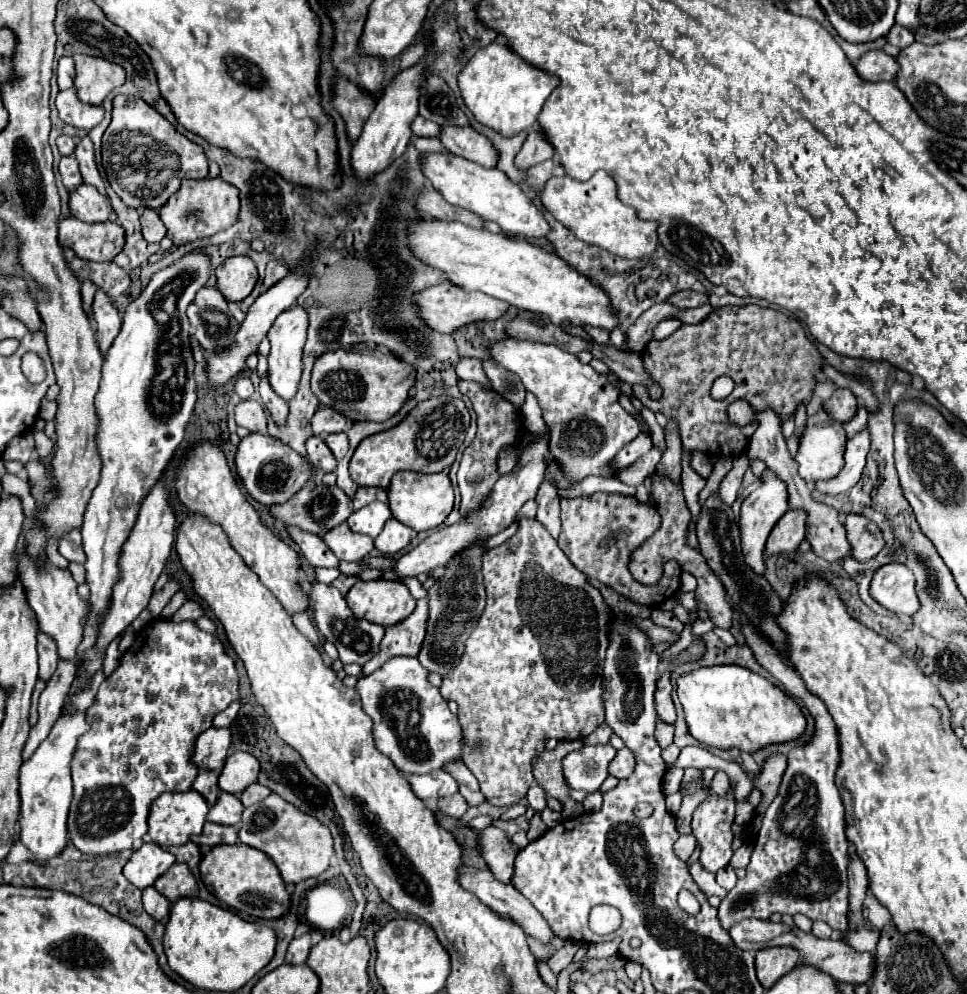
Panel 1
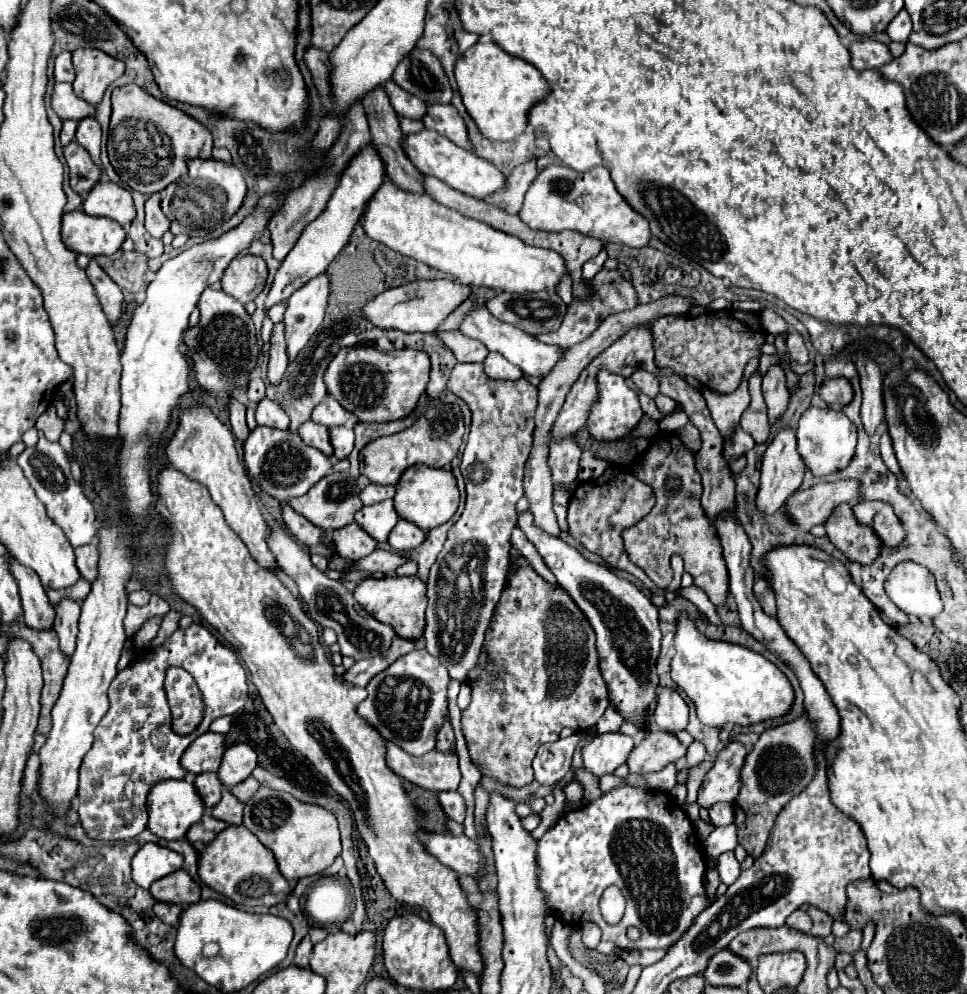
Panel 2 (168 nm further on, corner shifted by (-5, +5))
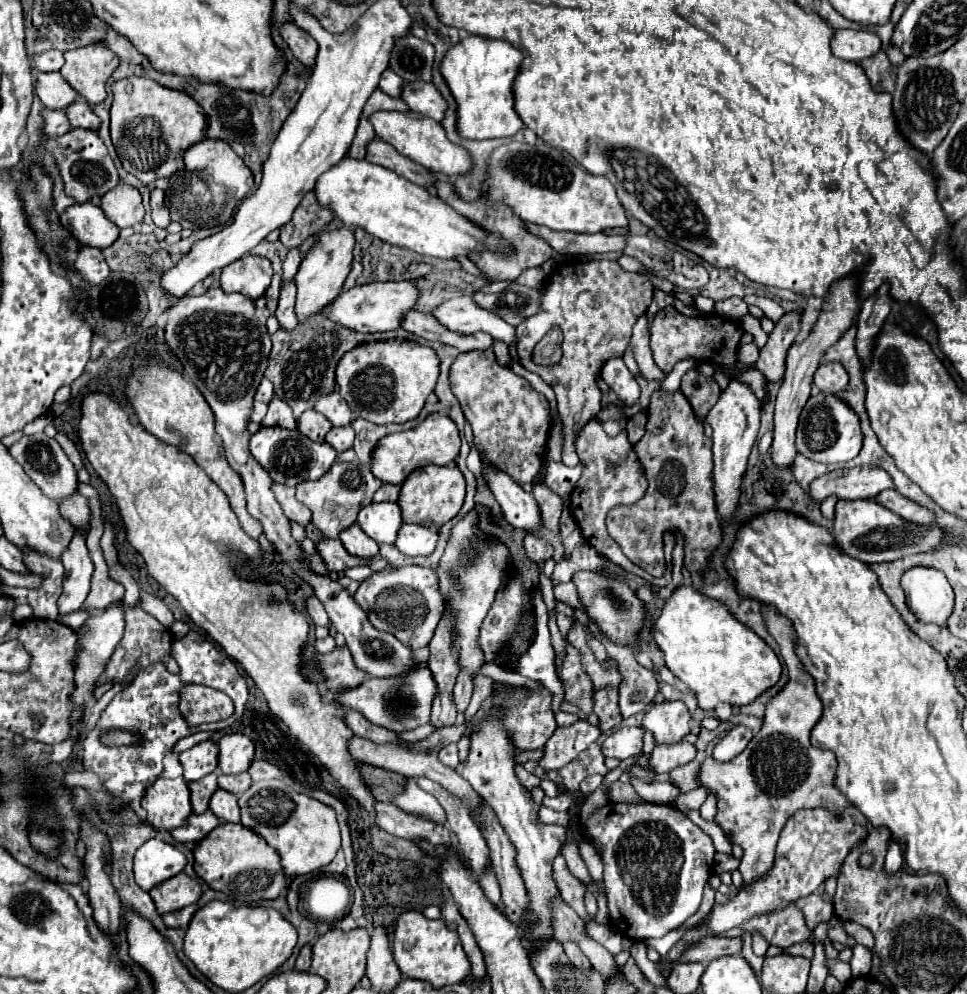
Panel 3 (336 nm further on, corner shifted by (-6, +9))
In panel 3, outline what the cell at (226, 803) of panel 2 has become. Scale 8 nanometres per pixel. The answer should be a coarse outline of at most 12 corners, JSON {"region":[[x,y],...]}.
{"region":[[211,796],[209,810],[223,822],[239,822],[237,796]]}

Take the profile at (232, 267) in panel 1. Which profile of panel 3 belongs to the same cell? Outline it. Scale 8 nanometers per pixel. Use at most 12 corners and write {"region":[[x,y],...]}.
{"region":[[247,254],[221,270],[221,288],[257,300],[269,288],[267,258]]}

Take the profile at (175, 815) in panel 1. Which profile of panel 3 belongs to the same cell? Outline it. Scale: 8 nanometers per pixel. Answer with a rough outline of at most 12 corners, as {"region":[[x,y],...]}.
{"region":[[183,776],[159,778],[141,806],[153,828],[173,830],[191,816]]}

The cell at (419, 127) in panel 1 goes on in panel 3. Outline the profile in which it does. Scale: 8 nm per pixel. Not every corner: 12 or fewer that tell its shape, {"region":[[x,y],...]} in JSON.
{"region":[[387,68],[379,88],[389,96],[399,96],[403,80]]}

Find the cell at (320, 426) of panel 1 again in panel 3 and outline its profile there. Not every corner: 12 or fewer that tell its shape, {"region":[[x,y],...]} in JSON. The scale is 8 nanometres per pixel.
{"region":[[339,392],[321,396],[315,410],[333,426],[351,426],[353,414]]}

